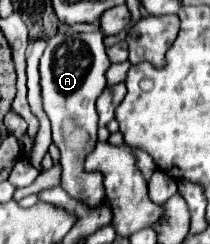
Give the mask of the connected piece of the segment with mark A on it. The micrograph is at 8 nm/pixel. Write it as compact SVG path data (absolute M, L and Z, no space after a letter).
M58 32L48 40L48 46L40 58L40 86L42 86L42 102L44 112L52 122L52 140L60 148L60 164L62 164L62 188L86 202L88 206L98 206L104 202L102 174L90 174L82 168L82 160L86 152L96 144L98 130L98 112L96 100L106 88L106 70L110 60L106 56L106 48L100 32L82 34L82 32Z

